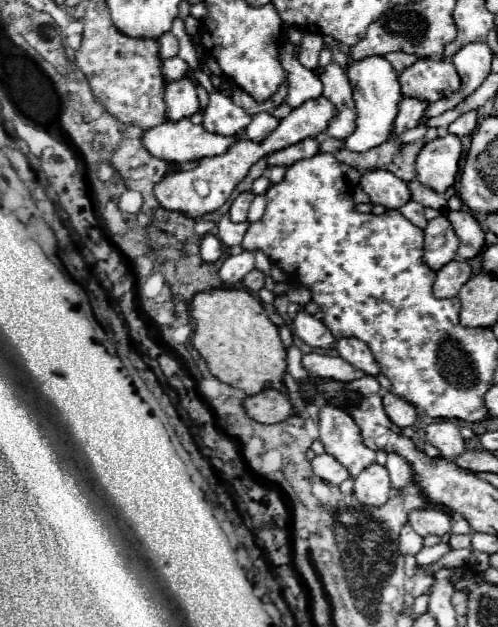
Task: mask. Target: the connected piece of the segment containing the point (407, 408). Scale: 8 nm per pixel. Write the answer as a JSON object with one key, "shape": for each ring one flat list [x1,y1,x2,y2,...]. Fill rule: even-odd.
{"shape":[[385,392,383,394,383,406,385,406,385,412,387,416,393,420,393,424,397,424,399,428,405,428,405,426,411,426,415,420,417,420,417,410,413,404,405,402,403,398,397,398,395,394,391,392]]}

